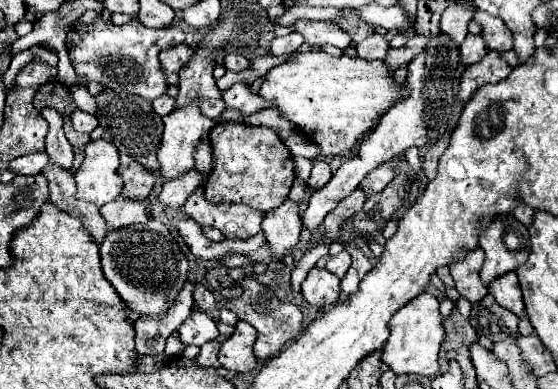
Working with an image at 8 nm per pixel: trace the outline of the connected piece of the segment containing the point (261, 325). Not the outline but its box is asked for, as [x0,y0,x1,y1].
[226,278,302,360]

